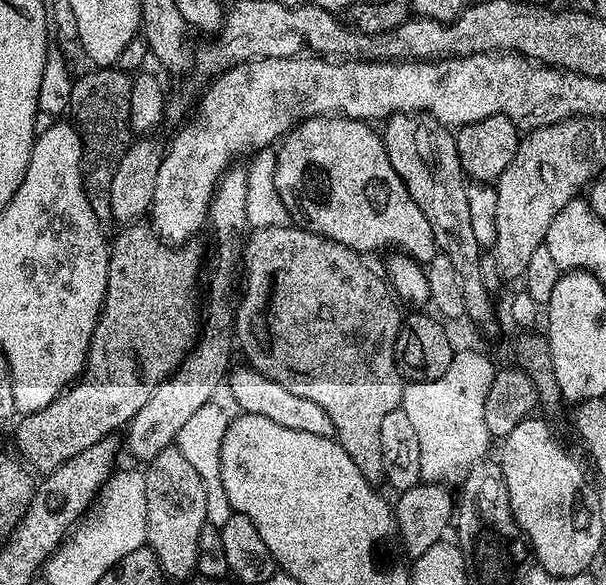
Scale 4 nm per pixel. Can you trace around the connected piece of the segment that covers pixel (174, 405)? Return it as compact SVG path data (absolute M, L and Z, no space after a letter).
M229 167L224 172L224 176L221 177L216 185L212 202L208 208L207 224L210 226L210 229L212 225L212 233L216 236L217 243L224 245L220 249L220 253L224 257L216 257L212 261L212 274L208 277L208 306L205 309L203 306L202 309L202 332L199 334L196 344L188 352L188 357L181 363L179 369L167 381L160 384L158 391L154 391L154 395L150 395L150 403L146 403L146 407L138 410L138 415L134 415L134 419L129 421L126 426L126 434L128 433L128 441L126 437L126 453L129 453L132 457L137 457L141 463L153 461L158 455L162 455L162 451L173 448L178 431L182 431L183 425L188 422L190 415L194 415L194 411L198 411L198 407L209 404L215 398L212 396L215 395L216 388L219 385L221 388L222 382L225 380L226 374L230 369L228 360L232 357L232 349L234 353L234 305L233 302L228 302L228 295L232 291L232 261L228 258L232 253L232 249L228 245L234 244L240 232L242 232L242 235L248 225L248 220L246 219L248 171L244 167L240 167L240 169L236 168Z

